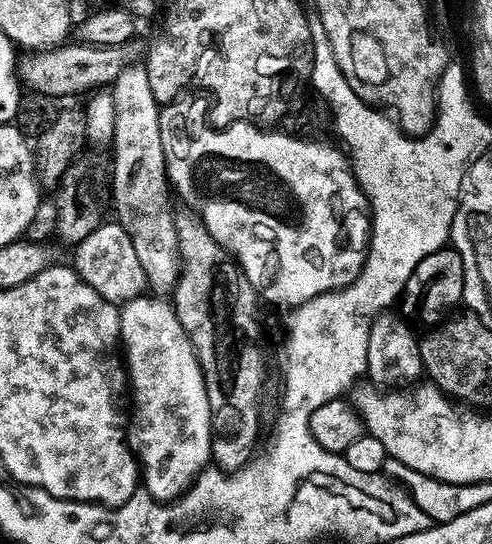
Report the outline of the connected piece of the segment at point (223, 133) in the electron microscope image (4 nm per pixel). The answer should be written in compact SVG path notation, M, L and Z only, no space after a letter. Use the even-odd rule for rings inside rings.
M172 100L161 108L160 114L164 117L164 141L162 151L168 149L168 156L164 158L166 168L172 165L168 172L168 184L176 193L189 205L206 231L212 238L227 252L236 259L236 264L244 270L246 279L252 284L253 289L263 291L268 289L268 301L272 305L288 305L295 307L306 303L309 297L317 297L328 293L331 289L345 289L356 276L364 270L364 259L368 251L368 238L370 236L370 202L365 190L360 188L356 182L356 176L352 174L350 161L343 152L339 153L332 145L323 145L320 141L303 141L300 137L291 137L288 133L267 133L267 128L250 121L236 121L225 129L217 129L210 124L210 121L200 121L200 109L192 105L175 105ZM271 249L276 252L276 269L264 269L272 261ZM288 257L304 257L304 277L308 282L304 285L304 293L288 293Z

